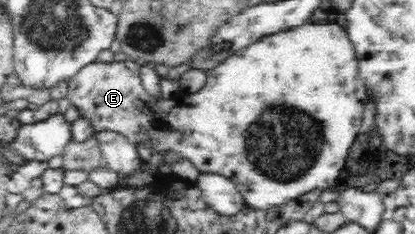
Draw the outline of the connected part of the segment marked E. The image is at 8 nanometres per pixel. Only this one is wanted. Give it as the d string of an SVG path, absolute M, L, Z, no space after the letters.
M334 22L311 23L287 30L285 33L277 33L266 36L256 43L242 48L237 55L231 55L229 59L225 59L221 65L217 65L214 69L206 71L207 83L201 91L194 93L176 92L171 99L157 99L153 95L149 95L143 88L140 79L140 63L134 61L114 61L112 63L89 63L76 73L69 81L67 81L67 97L71 105L75 105L83 118L89 120L89 124L93 126L94 133L100 131L112 131L123 135L131 143L135 145L149 144L152 153L160 153L163 156L163 169L169 170L169 167L179 161L179 159L187 159L191 161L201 174L217 174L228 178L239 190L245 205L256 210L267 210L276 206L290 202L292 199L303 195L304 193L315 189L327 190L339 183L341 169L345 165L349 147L353 145L357 133L361 130L361 121L364 108L369 99L368 93L364 87L363 81L358 76L358 60L354 51L354 46L348 39L346 28Z

